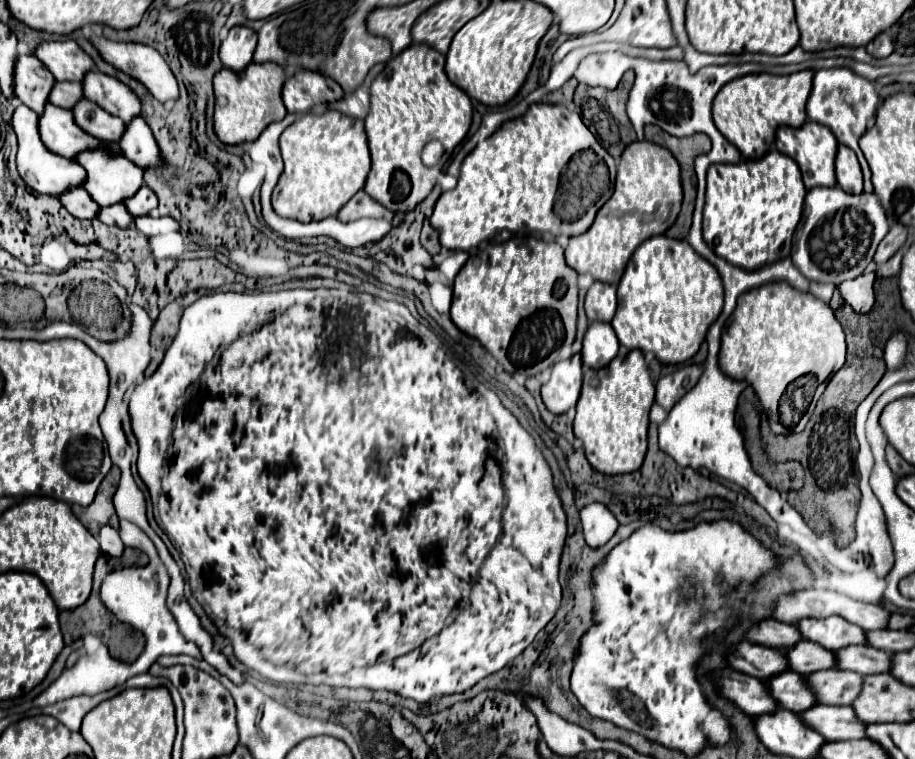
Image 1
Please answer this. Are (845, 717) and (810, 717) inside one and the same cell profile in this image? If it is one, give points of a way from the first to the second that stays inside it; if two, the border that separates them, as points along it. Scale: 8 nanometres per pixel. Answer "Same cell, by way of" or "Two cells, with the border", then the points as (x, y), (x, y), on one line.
Same cell, by way of (827, 713)

